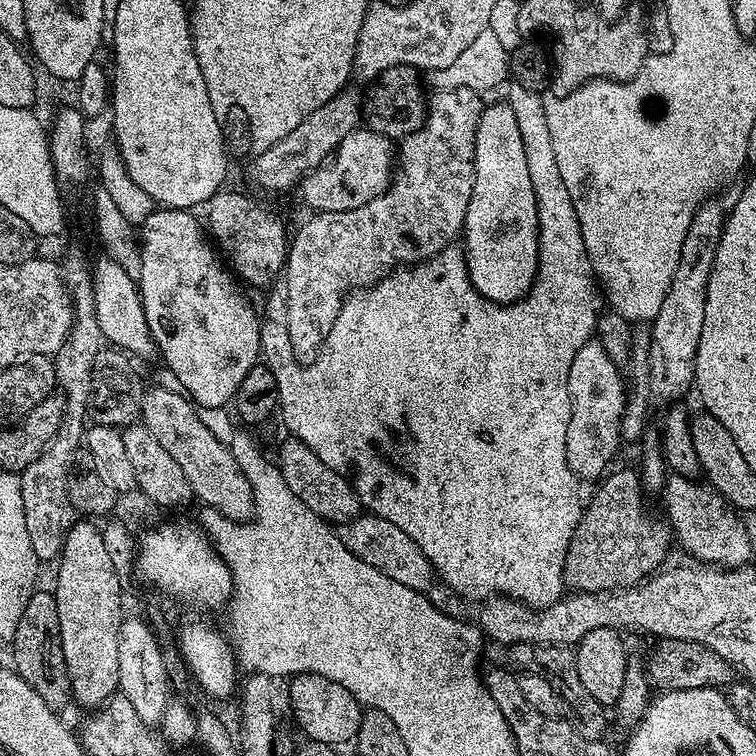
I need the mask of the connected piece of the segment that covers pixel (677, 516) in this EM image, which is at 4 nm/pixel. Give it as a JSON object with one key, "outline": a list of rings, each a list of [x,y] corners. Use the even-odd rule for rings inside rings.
{"outline":[[[672,474],[665,479],[662,489],[663,496],[664,508],[668,511],[666,520],[674,533],[675,543],[681,544],[692,555],[693,561],[705,566],[719,566],[721,568],[742,568],[751,561],[748,559],[752,556],[752,536],[748,533],[747,526],[739,520],[741,517],[718,495],[711,484],[701,482],[699,479],[691,480]]]}

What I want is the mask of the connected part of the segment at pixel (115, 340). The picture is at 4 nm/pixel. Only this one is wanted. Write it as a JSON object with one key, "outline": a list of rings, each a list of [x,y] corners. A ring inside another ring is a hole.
{"outline":[[[107,258],[95,261],[91,269],[92,289],[94,290],[94,310],[98,318],[98,326],[102,330],[105,341],[111,347],[128,353],[133,358],[148,356],[157,351],[155,342],[148,329],[146,314],[140,297],[140,285],[134,276],[118,265],[117,262]]]}

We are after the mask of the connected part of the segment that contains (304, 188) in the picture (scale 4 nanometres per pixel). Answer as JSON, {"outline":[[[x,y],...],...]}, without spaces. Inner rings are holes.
{"outline":[[[357,127],[355,132],[346,134],[336,151],[324,161],[320,167],[314,169],[298,186],[298,193],[304,199],[308,210],[316,212],[345,212],[354,210],[358,206],[366,206],[374,198],[378,198],[394,179],[394,144],[382,132],[373,132],[367,127]]]}

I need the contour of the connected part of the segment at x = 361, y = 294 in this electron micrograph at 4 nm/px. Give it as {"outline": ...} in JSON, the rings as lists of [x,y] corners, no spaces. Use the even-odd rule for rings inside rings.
{"outline":[[[528,112],[524,120],[518,120],[518,126],[522,130],[522,146],[526,146],[526,166],[530,166],[530,182],[534,182],[540,223],[540,261],[536,280],[527,296],[514,304],[493,304],[478,295],[468,277],[464,253],[456,246],[443,248],[429,260],[401,267],[379,280],[371,290],[353,291],[345,299],[323,348],[307,365],[309,368],[304,380],[308,388],[281,387],[278,416],[292,431],[289,433],[318,454],[326,466],[350,477],[361,505],[371,515],[394,522],[398,530],[406,530],[406,534],[418,542],[422,554],[426,554],[435,568],[437,577],[445,580],[453,593],[460,588],[480,588],[480,592],[488,592],[488,588],[504,588],[501,596],[523,600],[532,608],[549,608],[565,595],[566,554],[582,511],[582,484],[566,462],[566,426],[570,426],[572,413],[568,393],[570,365],[574,363],[574,354],[578,354],[578,350],[596,336],[596,324],[602,315],[602,289],[586,254],[586,242],[582,242],[582,226],[578,226],[578,214],[574,210],[574,202],[570,202],[570,190],[566,190],[566,182],[562,182],[562,174],[558,171],[558,161],[554,159],[554,142],[546,127],[546,116],[540,116],[540,112]]]}

